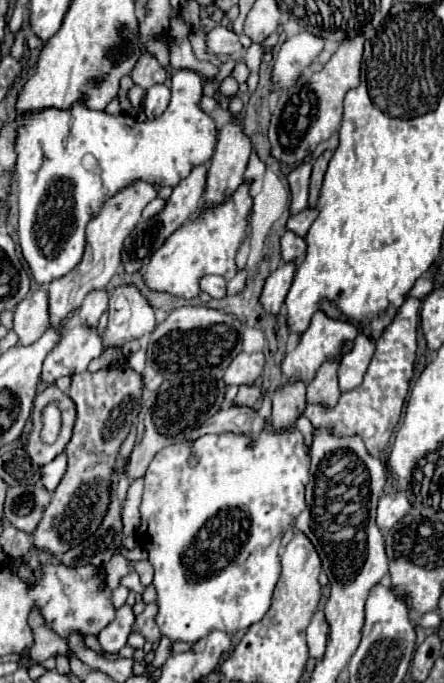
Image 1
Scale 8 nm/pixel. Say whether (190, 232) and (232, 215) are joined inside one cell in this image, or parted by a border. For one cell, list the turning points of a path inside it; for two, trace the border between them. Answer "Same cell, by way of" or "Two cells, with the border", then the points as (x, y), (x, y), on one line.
Same cell, by way of (209, 242)

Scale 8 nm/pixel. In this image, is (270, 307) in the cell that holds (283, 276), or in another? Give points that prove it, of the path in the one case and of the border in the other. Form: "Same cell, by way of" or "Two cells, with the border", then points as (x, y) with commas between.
Same cell, by way of (276, 293)

